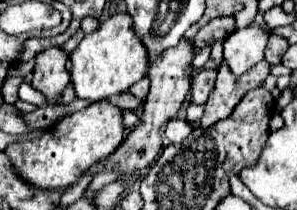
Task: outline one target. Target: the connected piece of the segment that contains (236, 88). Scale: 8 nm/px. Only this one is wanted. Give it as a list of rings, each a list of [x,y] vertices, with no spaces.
[[[223,60],[219,66],[219,76],[217,76],[215,88],[213,88],[209,100],[205,102],[205,114],[199,120],[199,124],[193,124],[193,126],[207,128],[223,118],[227,118],[233,112],[233,108],[241,102],[243,92],[251,90],[251,88],[259,88],[269,74],[271,74],[271,64],[267,64],[265,60],[255,64],[243,76],[235,76],[231,72],[231,68],[227,68],[227,62]]]

